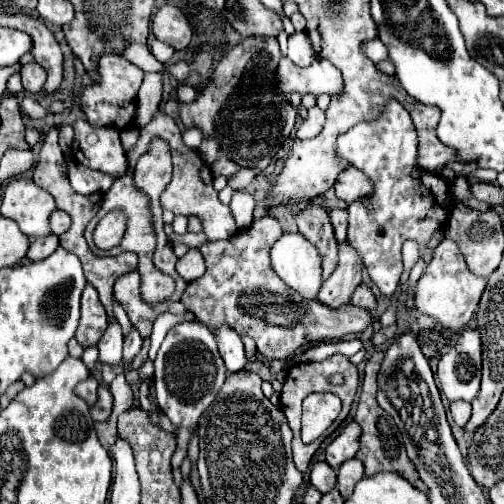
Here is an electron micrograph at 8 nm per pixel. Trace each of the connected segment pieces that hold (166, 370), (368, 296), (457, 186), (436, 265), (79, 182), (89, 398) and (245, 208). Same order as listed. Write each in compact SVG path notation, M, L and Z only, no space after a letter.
M181 322L173 330L169 330L153 364L157 402L161 410L169 416L169 420L179 428L175 434L177 450L173 454L171 466L181 466L183 458L187 456L191 430L197 426L197 420L203 414L203 410L209 408L209 404L215 400L219 388L227 378L227 370L219 356L215 334L201 322Z
M359 286L355 292L353 292L353 298L351 298L351 302L355 304L355 306L363 306L363 308L367 308L367 310L371 310L371 308L375 308L375 296L371 294L371 290L367 288L367 286Z
M457 178L455 182L453 182L453 186L451 186L451 194L455 196L455 200L463 200L463 202L467 202L471 208L479 208L479 210L489 210L489 206L487 204L479 204L473 196L471 196L471 192L469 192L469 182L465 180L465 178Z
M445 238L435 248L431 262L427 264L423 276L419 278L419 292L415 286L415 306L419 308L419 312L437 318L445 328L461 330L473 318L483 290L485 290L485 278L471 274L463 260L463 254L459 252L459 246L453 244L453 240Z
M69 162L67 164L67 170L69 170L69 180L71 180L71 186L75 188L75 192L79 194L91 194L91 192L107 192L113 184L113 176L107 176L103 172L95 172L79 162Z
M89 376L87 380L83 380L83 382L77 384L75 392L77 392L87 404L93 404L93 402L97 400L97 380L95 380L93 376Z
M245 190L233 192L229 208L231 208L231 214L235 216L235 222L239 224L239 228L251 224L251 220L253 220L253 206L255 206L255 200L253 200L253 196L249 192L245 192Z

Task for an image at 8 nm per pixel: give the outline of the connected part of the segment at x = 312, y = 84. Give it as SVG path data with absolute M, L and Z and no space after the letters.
M283 56L277 70L277 90L287 98L293 92L333 96L343 92L343 76L339 74L339 68L335 68L329 60L323 58L317 58L307 68L299 68Z

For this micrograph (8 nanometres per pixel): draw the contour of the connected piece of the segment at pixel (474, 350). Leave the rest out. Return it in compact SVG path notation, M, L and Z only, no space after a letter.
M463 330L457 344L439 360L437 376L445 396L471 402L481 382L481 336L477 330Z

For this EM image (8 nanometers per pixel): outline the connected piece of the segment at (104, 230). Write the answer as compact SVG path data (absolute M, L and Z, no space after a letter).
M121 211L105 214L93 232L95 245L101 250L108 250L118 245L126 230L127 220Z

